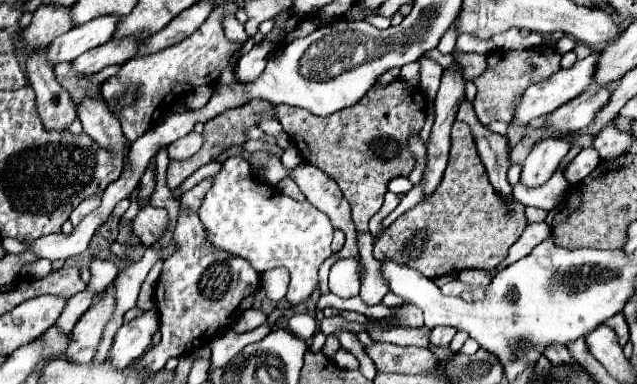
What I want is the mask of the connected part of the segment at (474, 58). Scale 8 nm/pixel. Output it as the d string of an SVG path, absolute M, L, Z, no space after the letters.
M456 51L454 61L460 65L460 69L462 69L462 73L468 81L482 75L482 71L486 69L486 57L478 55L478 53L460 53L460 51Z

